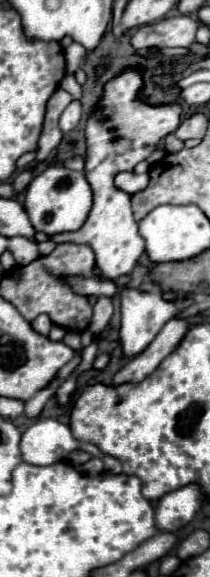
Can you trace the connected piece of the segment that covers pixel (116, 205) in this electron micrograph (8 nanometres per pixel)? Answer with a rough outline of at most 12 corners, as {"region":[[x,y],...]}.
{"region":[[143,74],[111,78],[87,118],[93,208],[77,232],[105,278],[145,252],[131,196],[113,178],[167,156],[183,106],[139,98]]}

